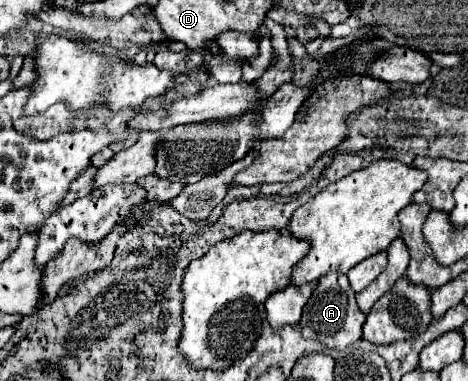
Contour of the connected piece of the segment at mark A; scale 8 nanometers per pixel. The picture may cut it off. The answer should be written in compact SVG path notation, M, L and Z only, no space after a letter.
M330 273L320 279L310 301L306 303L300 319L300 327L306 339L320 341L328 349L344 349L362 337L364 321L366 321L366 315L356 305L354 291L350 289L348 277L344 273Z

